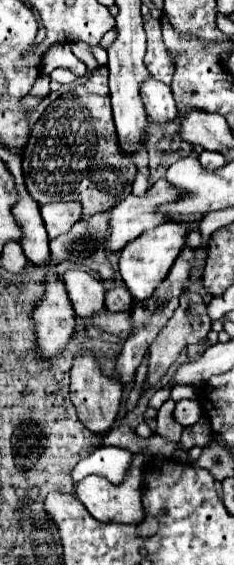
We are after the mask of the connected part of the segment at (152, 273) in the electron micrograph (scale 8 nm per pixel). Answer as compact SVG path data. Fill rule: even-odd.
M165 221L159 227L155 227L151 231L145 231L137 239L129 241L121 249L121 253L119 253L119 273L125 281L125 287L129 289L131 297L133 297L133 301L139 303L141 299L151 297L153 289L167 277L175 257L179 255L181 247L185 245L185 235L187 235L185 225L175 223L175 221Z

